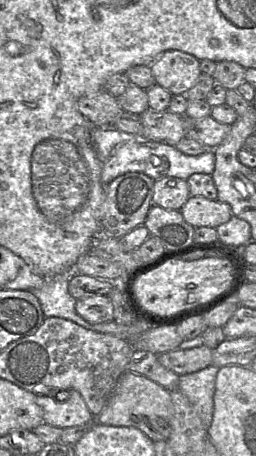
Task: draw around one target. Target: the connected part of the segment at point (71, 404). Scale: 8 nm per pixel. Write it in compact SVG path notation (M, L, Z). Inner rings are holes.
M75 390L61 395L37 395L36 402L42 409L44 423L54 427L81 426L95 419L80 393Z

